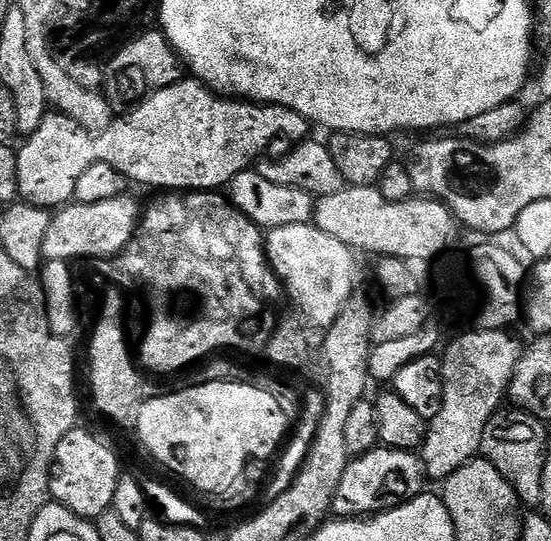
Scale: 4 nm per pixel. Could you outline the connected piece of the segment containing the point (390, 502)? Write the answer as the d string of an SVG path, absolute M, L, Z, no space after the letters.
M378 445L366 455L350 458L347 469L343 469L343 481L339 483L339 489L335 491L332 514L338 519L359 519L384 515L385 512L422 495L426 490L425 483L427 484L425 461L417 451L404 451Z

